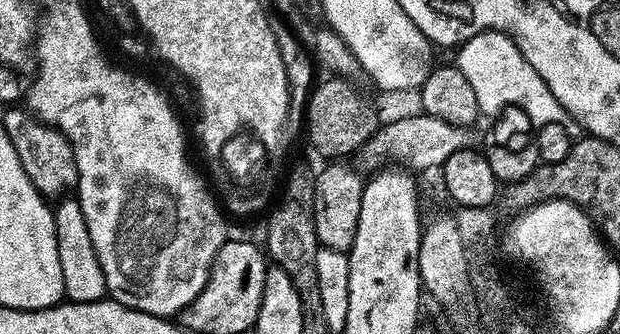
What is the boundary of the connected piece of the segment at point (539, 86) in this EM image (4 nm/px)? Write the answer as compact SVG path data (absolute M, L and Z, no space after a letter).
M492 32L477 36L473 41L464 44L458 54L457 68L463 73L465 80L469 80L469 84L473 84L473 92L477 92L480 115L498 116L511 106L516 106L527 114L536 127L561 124L567 127L572 140L580 137L579 123L572 119L569 112L565 112L565 108L561 108L557 96L553 96L553 92L549 92L545 80L541 80L541 76L537 76L537 72L533 72L533 64L529 64L529 60L525 60L525 56L508 34Z

